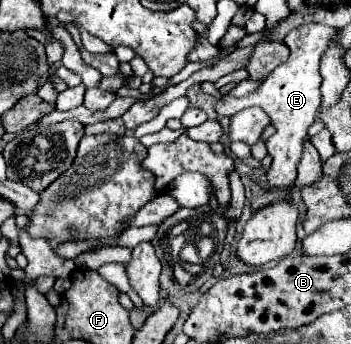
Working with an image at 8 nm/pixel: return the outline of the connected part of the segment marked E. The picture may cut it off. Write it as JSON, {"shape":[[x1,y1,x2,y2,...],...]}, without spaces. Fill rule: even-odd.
{"shape":[[306,23,300,25,296,29,292,29,286,37,284,43,290,49,290,57,286,63,282,63,280,67,276,67,260,85,254,93,250,93,248,97,236,99,230,95,224,95,216,105,214,111,218,113,218,117,232,117,234,113,252,107,252,105,260,105,266,115,270,117,272,125,276,127,276,133,272,137,266,139,266,149,272,157,272,167,266,173,266,183,268,183,268,191,264,195,258,195,252,199,250,207,252,211,258,211,266,205,274,205,282,199,286,199,292,191,294,179,296,179,296,165,302,157,302,145,308,133,308,127,314,123,316,119,316,111,320,107,320,85,322,85,322,77,320,77,320,59,322,53,326,51,330,37,334,35,334,27,322,25,322,23],[300,141,300,147,298,147]]}

